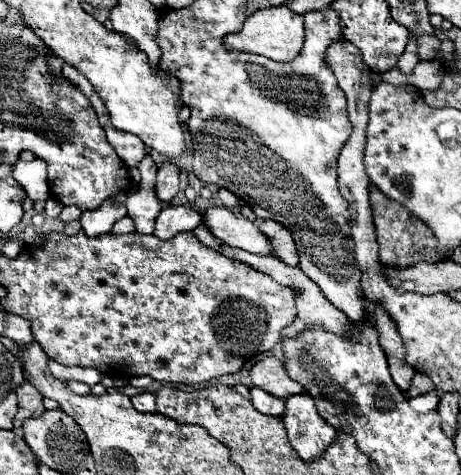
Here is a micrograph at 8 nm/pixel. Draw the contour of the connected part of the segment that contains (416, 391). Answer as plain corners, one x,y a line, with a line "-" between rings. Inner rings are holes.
417,373
415,375
415,379
411,381
411,387
413,389
407,389
407,397
417,397
417,395
421,395
421,393
427,393
427,391
431,391
431,387
435,387
433,385
433,381
427,377
427,375
423,375
423,373

